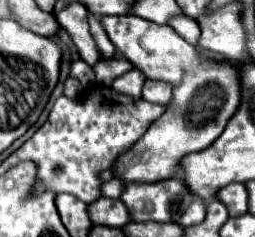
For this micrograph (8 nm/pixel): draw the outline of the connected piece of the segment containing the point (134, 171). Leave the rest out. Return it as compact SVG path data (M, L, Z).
M101 16L101 24L121 56L151 80L173 84L173 100L167 112L155 120L143 138L119 154L113 162L113 176L131 182L159 182L173 178L181 156L211 146L225 130L227 120L239 106L239 76L231 64L219 64L203 58L195 46L185 42L171 26L159 26L139 16Z

